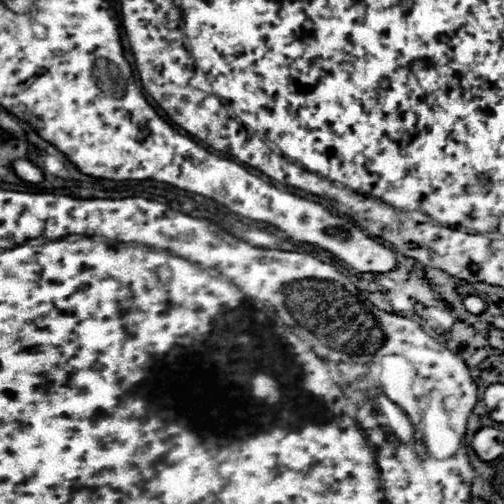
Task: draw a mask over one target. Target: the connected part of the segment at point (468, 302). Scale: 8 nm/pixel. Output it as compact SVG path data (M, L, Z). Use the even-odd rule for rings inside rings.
M467 296L467 298L465 298L465 308L467 308L471 314L481 314L481 312L485 312L487 304L485 304L479 296Z

